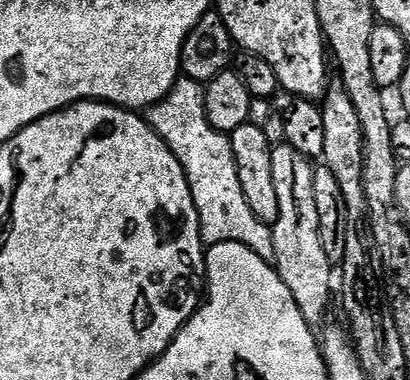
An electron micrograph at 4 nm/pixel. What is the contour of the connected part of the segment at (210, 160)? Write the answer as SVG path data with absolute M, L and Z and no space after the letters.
M183 76L177 78L162 101L147 107L146 121L168 145L170 152L174 152L178 164L182 164L194 204L198 208L200 241L205 247L237 242L258 256L275 259L271 225L259 222L250 212L246 196L242 196L242 184L238 184L238 168L234 164L232 139L215 130L206 120L204 86Z

